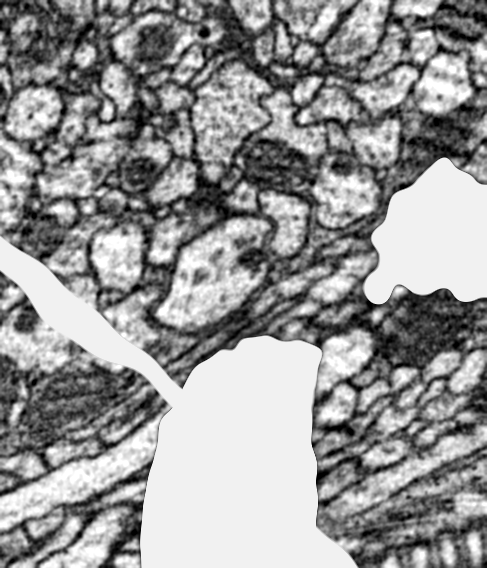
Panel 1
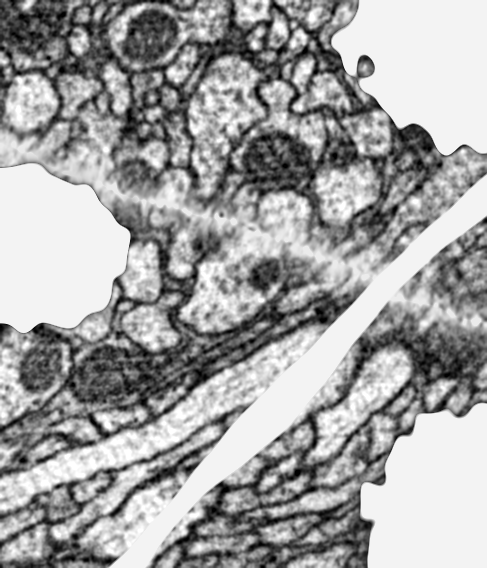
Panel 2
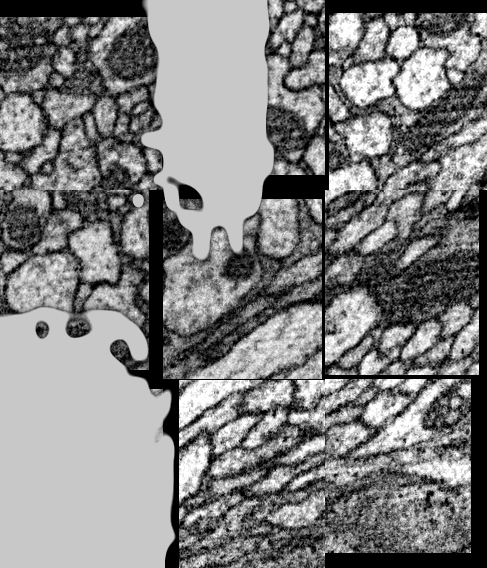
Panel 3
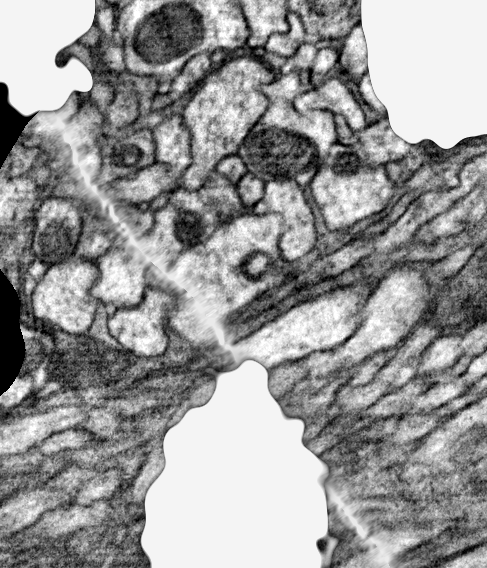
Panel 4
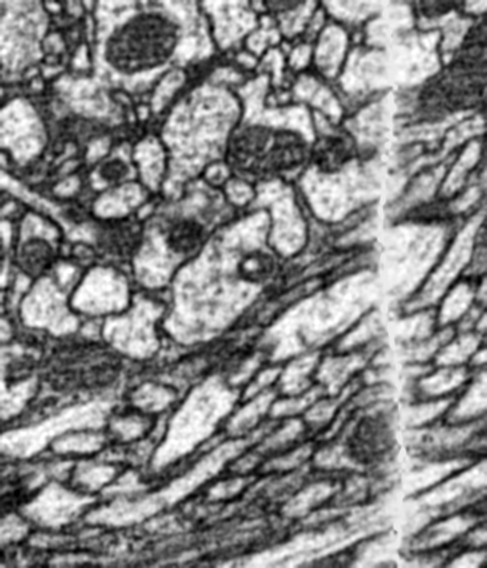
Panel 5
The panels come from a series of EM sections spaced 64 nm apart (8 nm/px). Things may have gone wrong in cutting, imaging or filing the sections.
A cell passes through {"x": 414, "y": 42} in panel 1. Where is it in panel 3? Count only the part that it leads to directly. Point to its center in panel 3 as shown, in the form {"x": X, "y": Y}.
{"x": 403, "y": 41}

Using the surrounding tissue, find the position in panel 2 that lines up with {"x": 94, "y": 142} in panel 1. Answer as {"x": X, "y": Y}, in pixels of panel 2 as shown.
{"x": 94, "y": 132}

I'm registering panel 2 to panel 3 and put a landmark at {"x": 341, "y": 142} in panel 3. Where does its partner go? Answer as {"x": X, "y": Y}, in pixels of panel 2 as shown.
{"x": 348, "y": 140}

